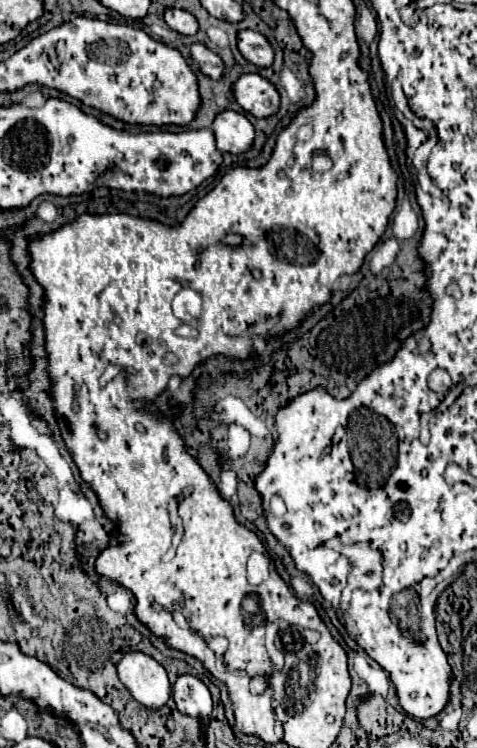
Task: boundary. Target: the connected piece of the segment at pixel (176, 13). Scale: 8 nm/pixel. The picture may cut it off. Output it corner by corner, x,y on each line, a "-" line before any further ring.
166,9
164,21
170,29
178,31
180,35
194,35
198,31
196,19
188,11
182,11
182,9

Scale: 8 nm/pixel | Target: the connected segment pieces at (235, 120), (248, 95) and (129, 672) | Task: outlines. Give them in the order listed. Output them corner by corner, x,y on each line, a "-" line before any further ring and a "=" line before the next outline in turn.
222,111
214,117
212,125
216,147
228,153
242,153
252,147
254,141
254,127
252,123
236,111
=
242,73
232,85
232,93
236,103
258,119
274,115
280,107
276,87
258,73
=
126,653
118,663
118,677
130,695
148,709
162,709
170,699
168,675
150,655

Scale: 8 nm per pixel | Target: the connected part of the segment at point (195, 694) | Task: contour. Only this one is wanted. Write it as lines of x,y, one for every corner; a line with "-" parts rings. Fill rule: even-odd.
180,675
176,685
172,687
172,697
176,701
178,711
198,719
204,731
212,713
212,697
208,687
192,675

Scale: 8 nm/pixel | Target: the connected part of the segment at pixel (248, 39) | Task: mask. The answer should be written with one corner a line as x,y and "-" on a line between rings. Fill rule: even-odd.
252,29
238,31
238,51
246,61
254,63
256,67
270,67
274,59
274,51
266,37

